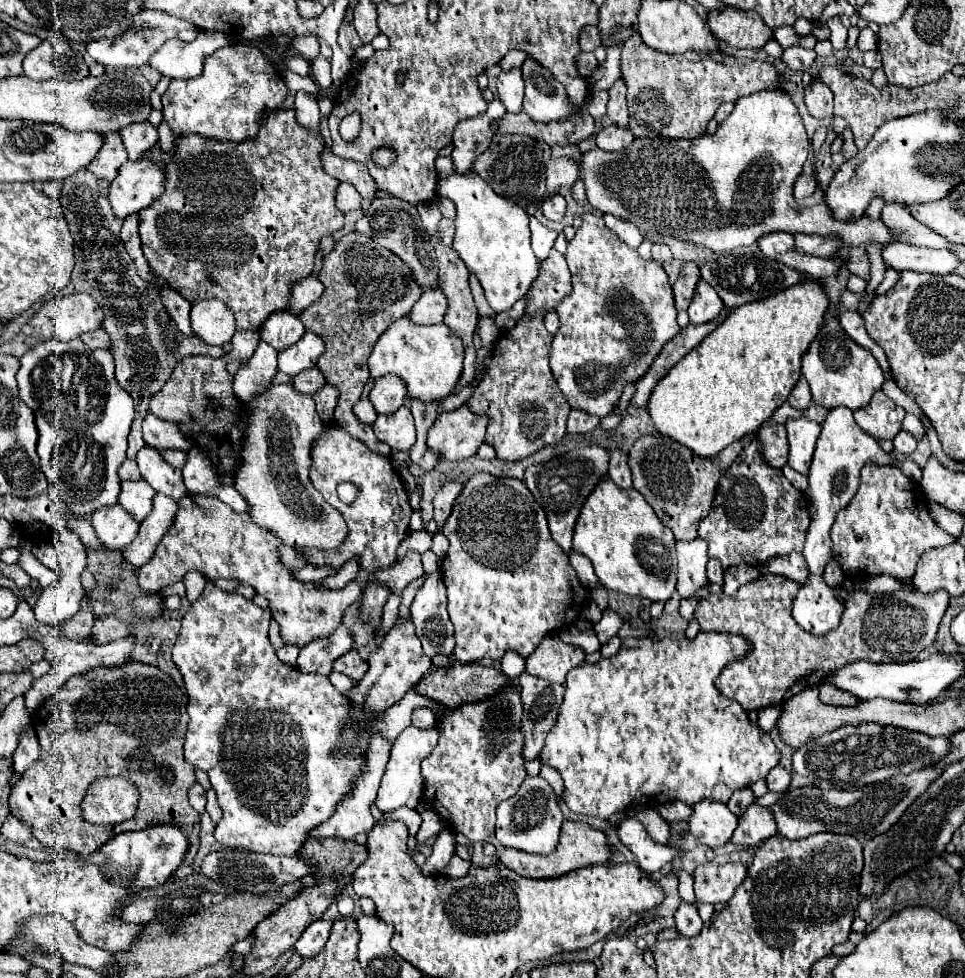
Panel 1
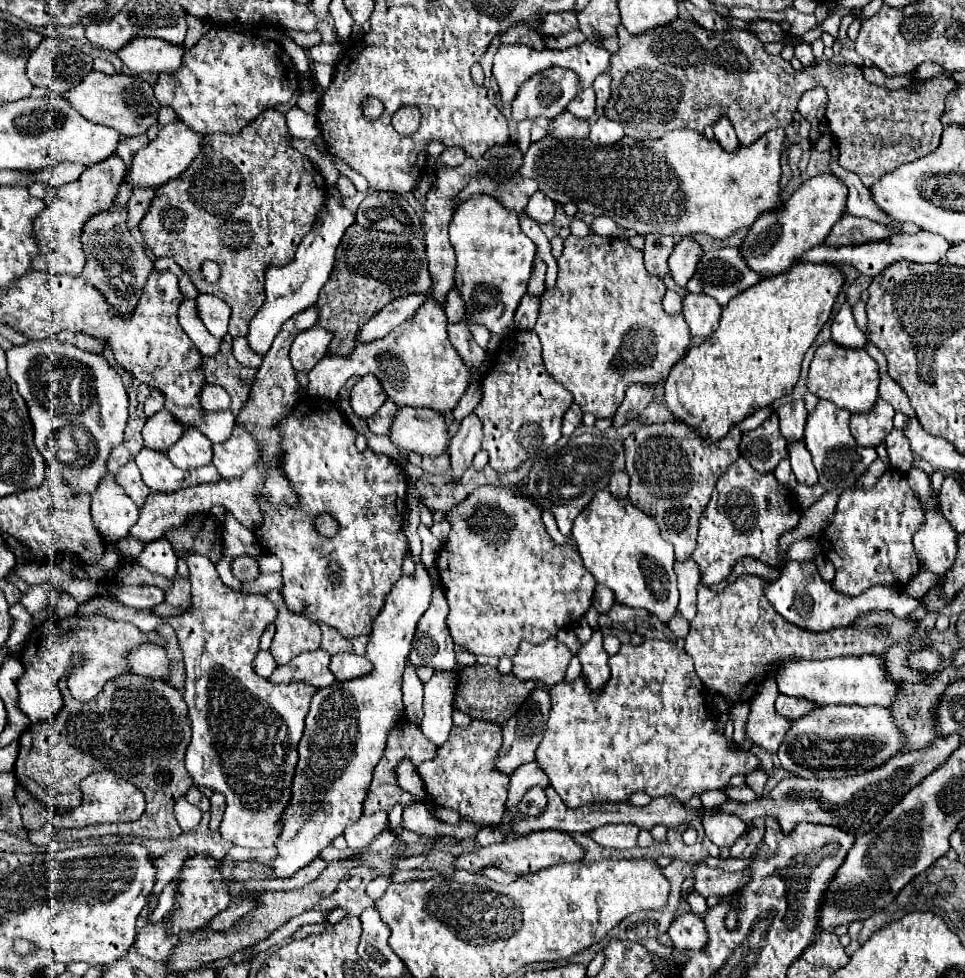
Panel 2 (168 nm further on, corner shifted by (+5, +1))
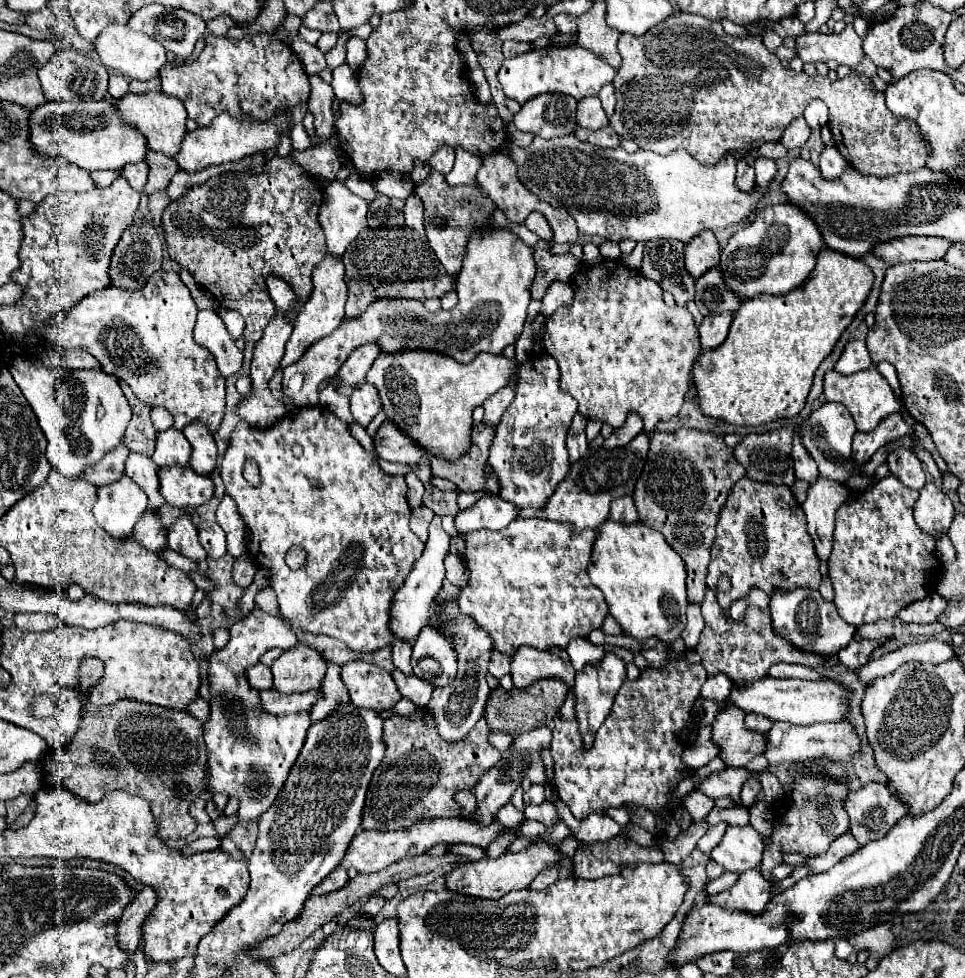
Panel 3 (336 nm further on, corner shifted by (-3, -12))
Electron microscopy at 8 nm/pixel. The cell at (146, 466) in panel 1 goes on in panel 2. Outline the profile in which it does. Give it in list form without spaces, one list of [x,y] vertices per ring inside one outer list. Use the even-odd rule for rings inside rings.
[[[141,449],[135,455],[135,463],[141,471],[145,485],[151,491],[159,491],[159,493],[171,493],[201,483],[221,481],[221,475],[217,473],[217,467],[213,463],[199,467],[195,471],[181,471],[169,461],[165,453],[153,449]]]

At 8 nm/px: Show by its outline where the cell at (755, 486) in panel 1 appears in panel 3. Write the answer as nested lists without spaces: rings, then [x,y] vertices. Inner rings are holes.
[[[747,476],[741,478],[721,510],[717,536],[711,548],[707,586],[715,590],[721,610],[727,612],[729,606],[735,600],[745,598],[751,588],[759,588],[771,596],[777,588],[783,592],[795,588],[817,590],[819,584],[819,558],[813,540],[807,534],[803,508],[797,504],[791,488],[755,482]],[[723,574],[731,578],[729,594],[717,590],[717,582]]]

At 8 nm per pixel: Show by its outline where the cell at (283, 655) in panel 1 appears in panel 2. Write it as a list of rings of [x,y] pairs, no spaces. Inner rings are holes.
[[[259,651],[257,657],[255,657],[255,661],[253,661],[253,665],[255,665],[257,675],[261,675],[261,677],[265,677],[265,679],[267,679],[267,677],[275,671],[275,667],[277,667],[277,663],[273,661],[273,655],[271,655],[269,651]]]

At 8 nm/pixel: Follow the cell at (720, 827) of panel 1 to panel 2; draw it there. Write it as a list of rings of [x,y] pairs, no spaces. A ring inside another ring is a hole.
[[[715,813],[701,819],[705,837],[709,837],[719,849],[731,847],[741,833],[745,833],[747,825],[737,817],[729,813]]]

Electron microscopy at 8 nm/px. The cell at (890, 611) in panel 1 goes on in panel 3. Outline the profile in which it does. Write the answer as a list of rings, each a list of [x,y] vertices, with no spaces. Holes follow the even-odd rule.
[[[707,590],[705,600],[701,604],[701,612],[703,612],[703,620],[705,620],[705,628],[701,632],[699,644],[697,644],[697,654],[703,658],[703,668],[707,670],[709,676],[723,672],[727,674],[737,686],[745,686],[751,684],[763,676],[767,676],[769,666],[777,664],[777,662],[791,662],[791,664],[803,664],[803,666],[811,666],[817,668],[819,664],[827,664],[827,666],[835,666],[839,664],[837,656],[817,656],[817,654],[805,654],[797,648],[793,648],[787,640],[779,638],[773,628],[771,628],[771,618],[769,612],[763,612],[755,606],[747,608],[747,614],[743,618],[743,622],[735,624],[729,616],[723,614],[723,610],[717,604],[717,598],[713,594],[713,590]]]

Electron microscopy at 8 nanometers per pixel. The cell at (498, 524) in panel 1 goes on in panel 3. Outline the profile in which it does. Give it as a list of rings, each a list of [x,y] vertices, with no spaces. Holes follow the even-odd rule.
[[[543,518],[513,520],[505,530],[477,530],[467,534],[465,566],[471,572],[469,584],[459,594],[459,606],[479,626],[483,626],[495,642],[495,650],[513,656],[523,644],[539,650],[567,648],[571,638],[589,636],[591,630],[601,628],[607,612],[605,598],[587,576],[593,542],[597,530],[573,530],[565,522],[551,522]]]

